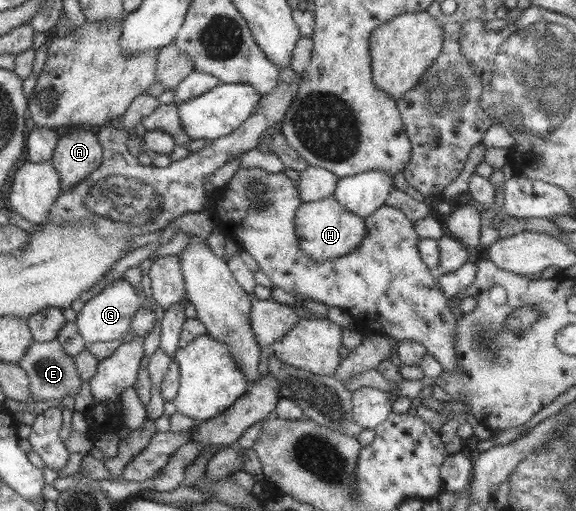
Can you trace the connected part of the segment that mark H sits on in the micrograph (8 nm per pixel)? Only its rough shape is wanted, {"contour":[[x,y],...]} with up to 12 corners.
{"contour":[[333,196],[296,210],[299,248],[312,260],[355,250],[364,218]]}

